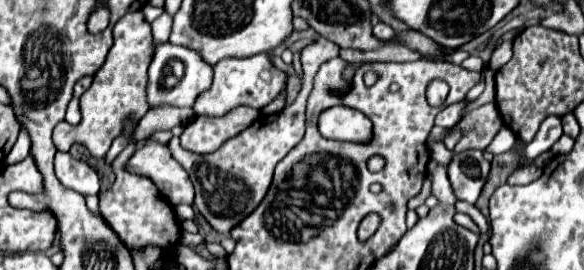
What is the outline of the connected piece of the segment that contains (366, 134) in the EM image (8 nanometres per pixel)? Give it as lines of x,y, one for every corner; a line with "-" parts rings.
332,106
320,114
318,130
324,138
362,142
362,140
370,140
372,124
358,110
346,106

